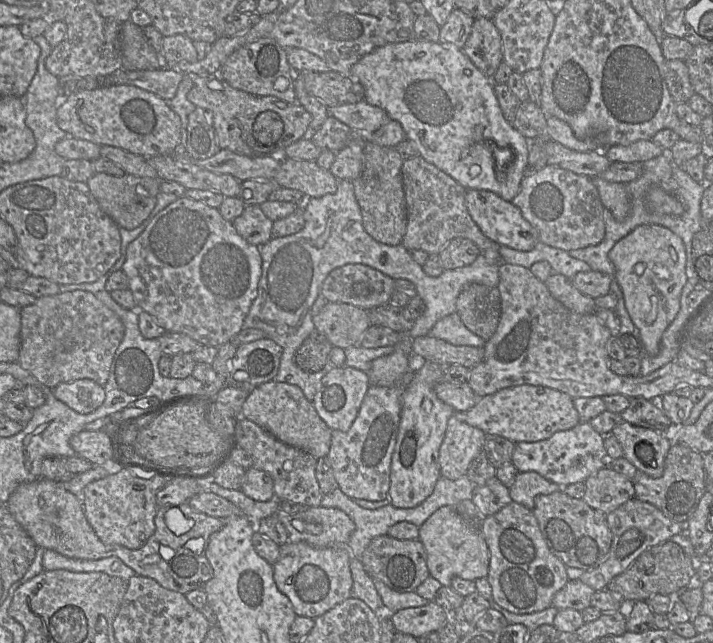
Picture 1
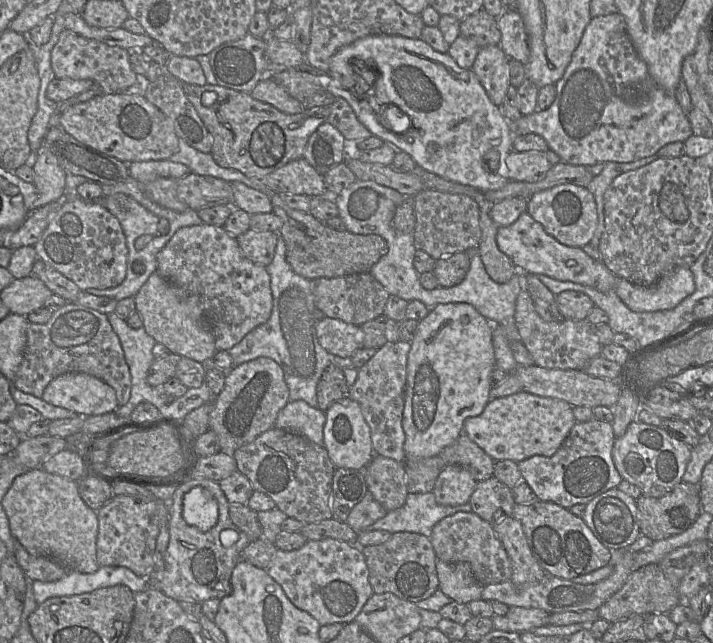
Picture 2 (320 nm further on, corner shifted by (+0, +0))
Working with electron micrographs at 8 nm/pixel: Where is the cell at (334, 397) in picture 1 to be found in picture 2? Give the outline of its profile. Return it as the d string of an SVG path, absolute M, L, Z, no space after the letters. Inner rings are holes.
M351 398L334 403L326 412L323 445L336 468L364 470L375 456L371 434L359 404Z

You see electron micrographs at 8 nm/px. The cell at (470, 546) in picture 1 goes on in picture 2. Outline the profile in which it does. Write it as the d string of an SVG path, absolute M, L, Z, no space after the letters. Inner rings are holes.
M436 561L439 589L453 601L468 604L481 599L483 585L474 577L466 563Z

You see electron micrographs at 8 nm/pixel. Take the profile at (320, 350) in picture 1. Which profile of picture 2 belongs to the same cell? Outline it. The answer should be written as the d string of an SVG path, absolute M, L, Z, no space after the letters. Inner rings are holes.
M332 363L322 373L316 387L318 407L326 412L334 403L346 399L350 394L343 369Z

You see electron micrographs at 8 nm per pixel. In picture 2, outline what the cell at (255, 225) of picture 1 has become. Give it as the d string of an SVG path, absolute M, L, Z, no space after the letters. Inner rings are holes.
M250 228L239 235L237 240L244 256L266 267L274 258L278 236L278 232Z

